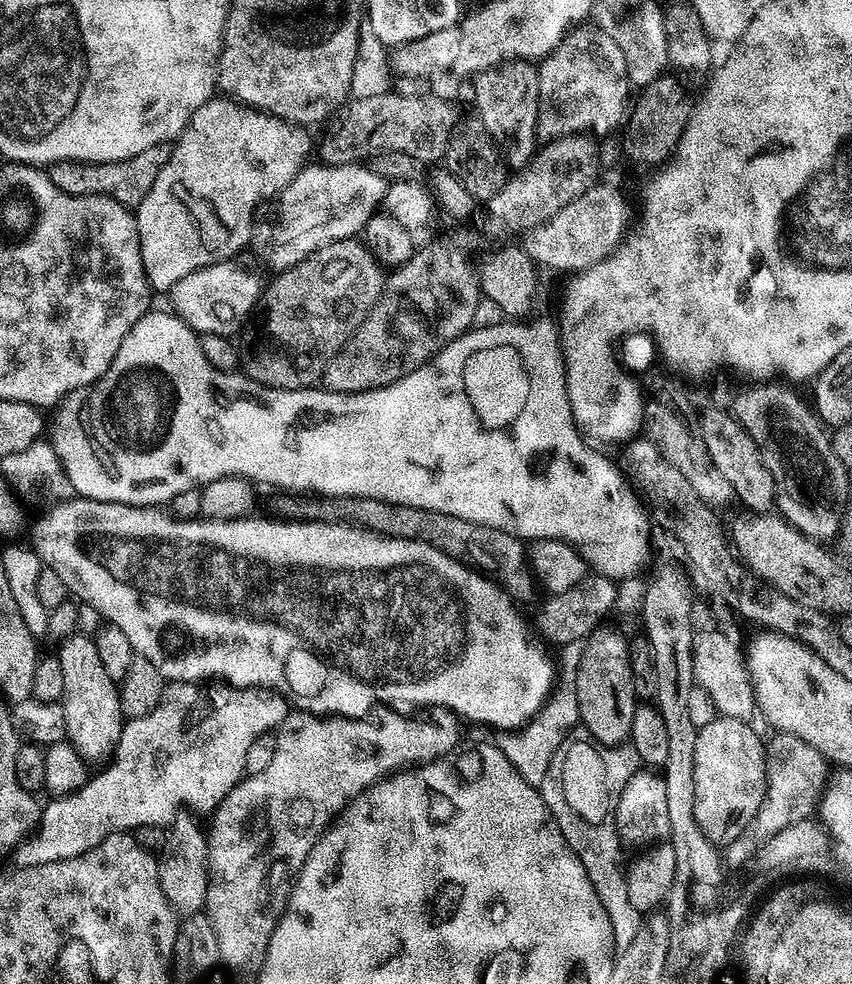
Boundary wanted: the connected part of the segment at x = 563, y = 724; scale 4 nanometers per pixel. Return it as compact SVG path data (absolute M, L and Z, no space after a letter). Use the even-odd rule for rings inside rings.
M564 688L560 692L553 691L545 700L544 704L536 710L535 714L521 725L516 731L503 733L498 740L500 747L510 759L511 765L518 770L522 778L530 785L539 787L549 770L550 762L558 746L577 727L580 718L576 692L571 688Z

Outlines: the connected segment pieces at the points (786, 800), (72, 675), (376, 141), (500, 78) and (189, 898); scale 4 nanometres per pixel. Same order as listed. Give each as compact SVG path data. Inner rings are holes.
M776 734L773 737L772 741L767 741L764 758L768 788L764 791L764 801L758 814L752 819L752 827L758 833L774 830L807 812L809 804L812 804L813 795L822 791L822 781L825 779L826 761L821 752L814 750L814 746L793 736Z
M73 634L59 641L58 655L62 662L64 682L64 721L66 739L75 746L81 759L107 761L116 751L116 743L126 723L120 708L120 690L117 681L106 674L98 658L98 646L91 635Z
M396 90L377 97L352 100L336 137L330 137L322 148L325 164L348 164L370 158L378 153L408 154L417 163L441 161L449 138L459 127L455 104L437 93L426 96L402 96Z
M506 60L476 73L476 112L478 123L492 135L509 169L523 168L538 148L536 119L540 105L540 73L535 63Z
M181 814L172 821L166 832L163 848L158 853L158 882L168 905L181 917L204 912L208 889L208 838L203 827L199 828L188 814Z

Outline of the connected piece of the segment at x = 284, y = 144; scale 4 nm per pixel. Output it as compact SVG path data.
M213 98L204 103L192 115L184 133L176 137L166 166L162 166L150 192L134 210L142 266L149 285L155 291L157 288L167 293L186 274L220 260L239 257L236 255L249 247L252 238L252 211L256 204L279 196L280 191L309 163L312 140L308 132L307 127L289 124L233 98Z

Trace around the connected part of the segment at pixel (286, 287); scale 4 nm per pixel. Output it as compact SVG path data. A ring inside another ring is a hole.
M353 238L322 246L306 260L277 271L273 275L276 277L263 285L260 299L238 336L238 364L243 375L267 388L282 390L319 385L330 358L340 353L344 343L356 333L368 311L378 302L386 279L386 272L379 267L383 268L368 245Z

